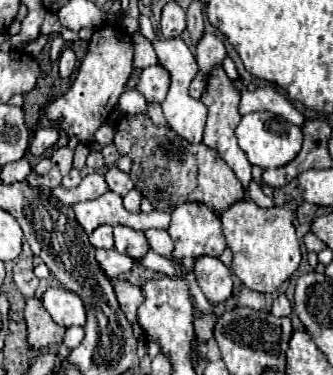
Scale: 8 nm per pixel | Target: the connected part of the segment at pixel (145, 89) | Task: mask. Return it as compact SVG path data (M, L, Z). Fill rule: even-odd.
M158 64L144 68L136 88L138 88L138 92L142 92L146 102L162 102L170 88L170 74L166 72L166 68L162 68Z

